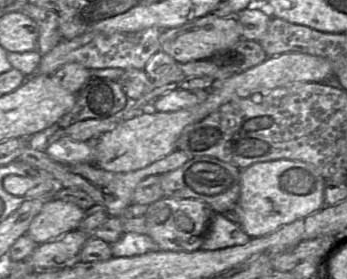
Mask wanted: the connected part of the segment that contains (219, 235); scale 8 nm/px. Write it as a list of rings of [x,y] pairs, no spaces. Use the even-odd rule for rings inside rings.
[[[217,213],[209,237],[203,242],[201,249],[216,250],[243,245],[250,239],[240,224],[232,222],[221,213]]]

